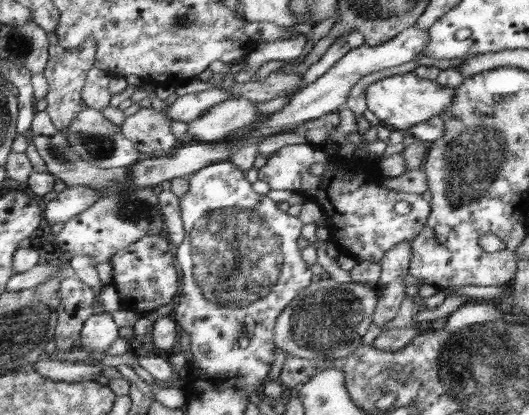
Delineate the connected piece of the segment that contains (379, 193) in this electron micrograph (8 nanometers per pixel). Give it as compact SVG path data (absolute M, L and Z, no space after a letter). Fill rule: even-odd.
M294 144L285 145L270 155L268 163L259 170L258 179L265 181L270 189L284 189L284 191L299 192L306 201L314 202L322 210L323 217L330 220L328 226L331 233L329 240L339 249L340 253L357 257L357 261L369 261L380 264L388 251L399 245L399 243L412 242L419 237L420 232L427 225L427 219L431 215L431 201L426 201L422 194L405 193L389 189L378 178L380 169L378 163L367 158L363 163L357 163L354 159L341 159L328 157L323 147L319 144ZM315 163L322 163L326 166L326 173L322 177L315 177L310 173ZM398 201L407 201L412 205L409 213L400 215L394 212L394 205Z

